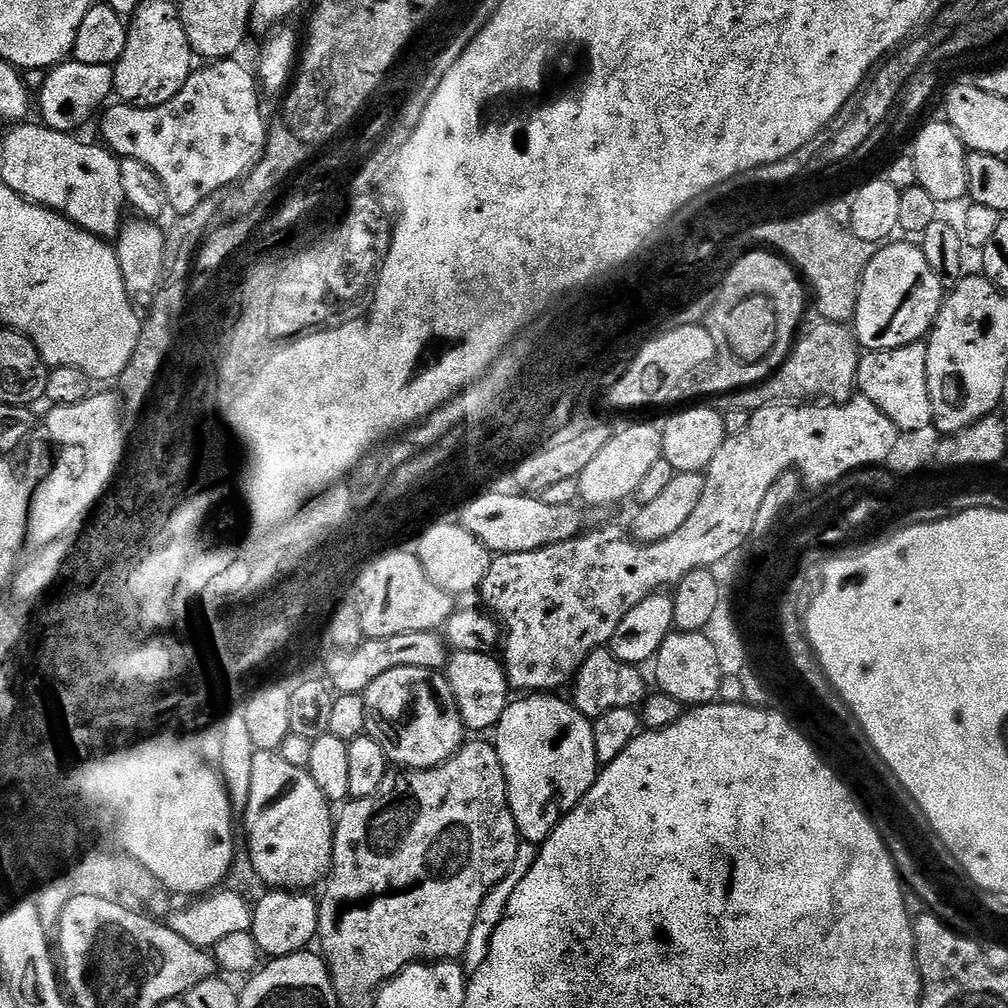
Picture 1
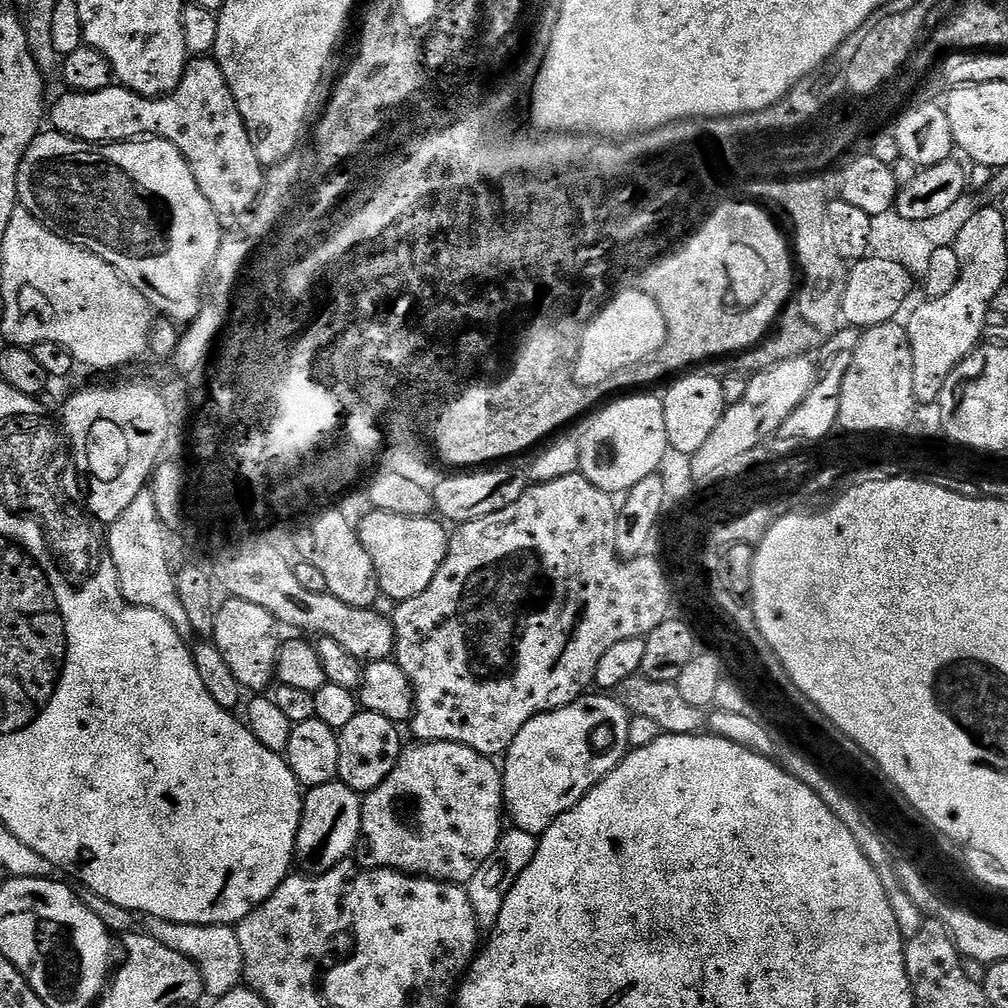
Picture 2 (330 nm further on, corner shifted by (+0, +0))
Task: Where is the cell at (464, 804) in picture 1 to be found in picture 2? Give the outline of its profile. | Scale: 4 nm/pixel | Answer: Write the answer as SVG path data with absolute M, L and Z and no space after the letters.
M430 740L427 742L413 743L413 748L405 747L400 753L397 764L391 770L389 776L372 792L363 797L361 806L361 830L362 844L368 849L364 856L367 867L370 868L392 868L395 872L407 872L409 876L426 876L429 880L443 880L449 884L467 885L468 879L494 854L494 846L498 846L503 821L506 816L504 806L504 777L495 759L478 754L473 748L467 748L454 742L442 742L441 740Z

